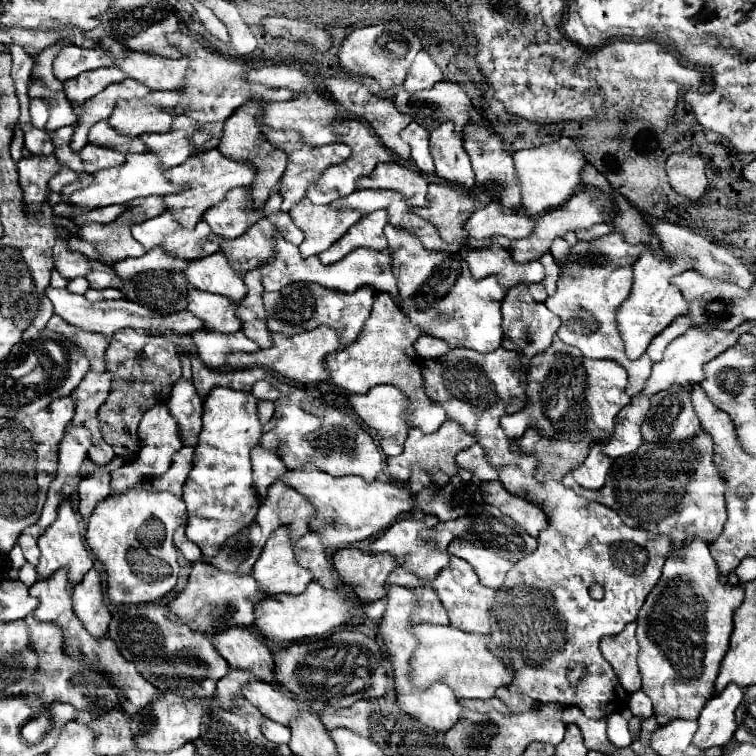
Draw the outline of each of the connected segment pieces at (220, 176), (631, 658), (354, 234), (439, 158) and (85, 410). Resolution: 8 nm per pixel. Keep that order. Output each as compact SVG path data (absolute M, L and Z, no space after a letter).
M217 148L202 154L195 154L191 158L187 158L185 164L179 164L179 166L167 170L167 178L171 178L173 182L189 186L187 190L183 190L179 194L165 196L167 198L167 210L171 210L175 214L175 218L179 218L179 222L183 222L183 226L195 228L195 224L201 220L205 210L219 204L229 190L239 188L239 186L249 188L255 182L255 176L257 176L257 170L251 162L225 158Z
M631 622L625 630L617 636L605 636L599 644L603 658L613 666L615 674L619 676L621 686L631 694L641 688L641 674L637 666L639 642L635 638L637 624Z
M377 210L373 214L363 216L363 222L357 222L347 230L339 242L329 246L323 254L319 254L323 264L333 264L339 258L345 258L355 248L371 248L371 250L387 250L387 238L383 234L383 226L387 224L387 212Z
M451 120L429 130L429 144L437 176L459 182L467 188L475 186L475 174L469 156L463 150L463 142L459 140L459 136L455 136L455 124Z
M89 370L81 384L71 392L71 398L75 398L75 418L71 422L83 424L89 418L97 416L97 410L105 404L113 384L113 374L109 370L105 372L93 372Z

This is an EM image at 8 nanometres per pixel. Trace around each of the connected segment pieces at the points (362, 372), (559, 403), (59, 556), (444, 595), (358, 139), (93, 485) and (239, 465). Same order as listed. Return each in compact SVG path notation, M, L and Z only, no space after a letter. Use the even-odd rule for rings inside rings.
M377 294L371 316L359 338L351 346L329 354L325 358L325 366L329 368L331 380L351 394L367 394L379 384L399 386L403 392L411 394L411 406L407 412L411 427L421 428L423 432L435 432L437 426L447 420L447 414L445 408L439 402L433 402L425 392L421 360L413 348L419 334L419 328L409 318L405 318L405 314L395 306L395 302L391 302L391 298L387 298L387 294Z
M557 336L553 344L541 354L531 358L527 372L527 396L531 398L528 408L514 414L507 414L501 419L501 426L511 438L520 438L530 426L539 428L547 438L581 442L597 440L605 442L613 436L615 416L619 410L631 402L625 394L627 374L625 370L611 360L589 360L581 356L573 346L563 344ZM522 423L522 427L517 427Z
M69 498L61 500L61 504L57 508L55 522L41 534L41 538L39 538L39 550L41 550L41 558L39 558L39 564L37 564L37 574L41 578L49 578L51 572L67 566L69 568L69 580L73 584L77 584L79 578L83 578L83 574L93 566L91 554L89 554L87 544L85 544L85 530L83 530L81 516L73 510Z
M451 556L451 564L447 566L447 570L441 570L433 582L439 594L439 600L443 602L449 614L449 620L455 628L469 634L491 634L491 620L493 620L491 608L495 602L495 590L483 586L477 574L473 572L473 568L465 560Z
M343 120L343 126L339 126L339 134L343 134L343 142L349 144L355 150L355 154L351 154L351 158L343 162L343 166L331 166L331 170L327 170L327 174L323 174L323 178L319 180L319 186L315 186L315 190L307 190L307 198L315 204L331 204L337 198L351 194L357 188L357 180L363 176L371 176L377 162L393 160L391 152L381 144L379 136L365 120Z
M95 468L79 484L79 512L87 520L99 500L111 494L111 474L105 468Z
M223 386L213 388L203 402L203 428L193 456L193 470L183 486L183 500L189 514L185 534L201 548L203 562L217 556L219 546L227 538L251 526L259 510L251 468L251 450L259 446L263 436L257 404L259 400L251 392L237 392Z

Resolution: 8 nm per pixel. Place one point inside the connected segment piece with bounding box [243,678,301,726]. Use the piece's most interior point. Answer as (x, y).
(277, 705)

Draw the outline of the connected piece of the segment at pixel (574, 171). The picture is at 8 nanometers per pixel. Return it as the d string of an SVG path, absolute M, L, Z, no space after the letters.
M561 138L531 150L517 150L513 158L517 176L521 180L521 204L531 216L563 206L581 188L581 172L587 160L571 138Z

